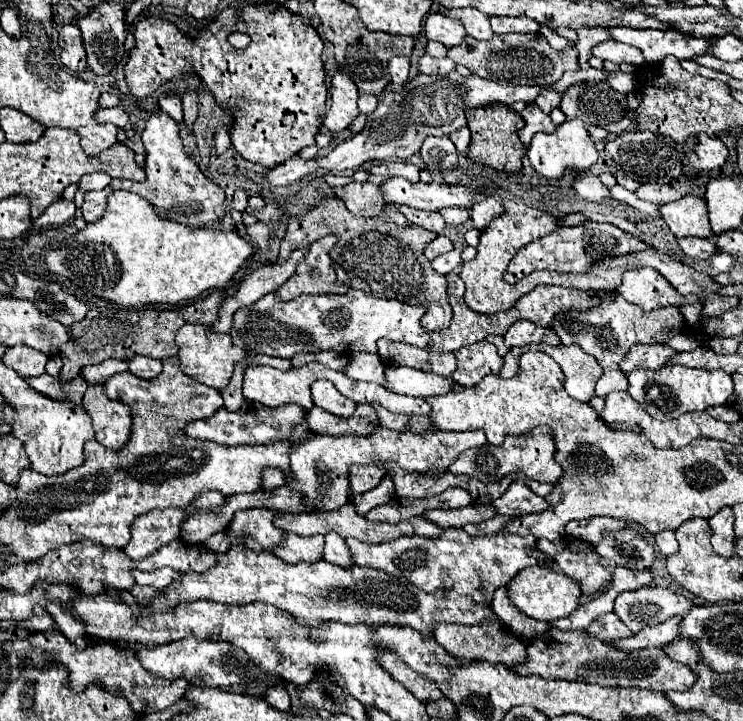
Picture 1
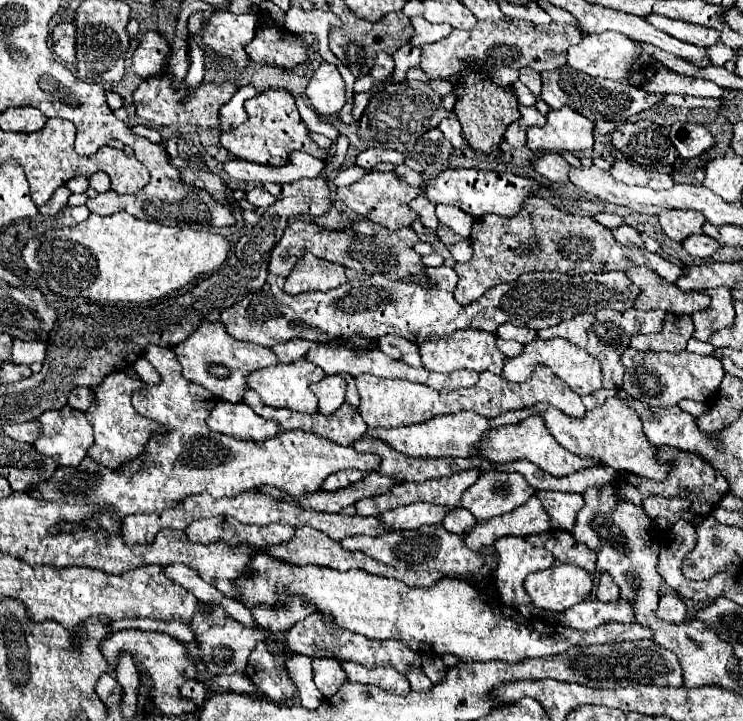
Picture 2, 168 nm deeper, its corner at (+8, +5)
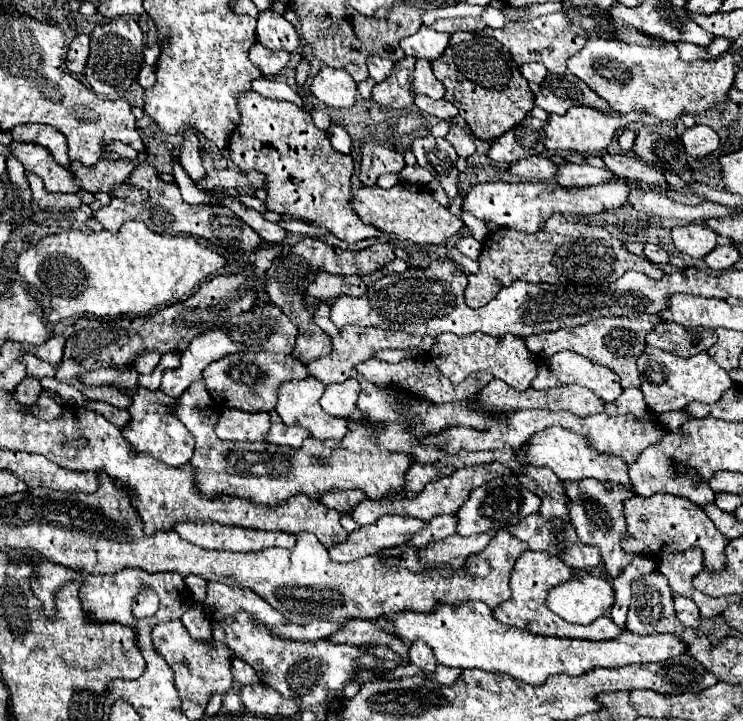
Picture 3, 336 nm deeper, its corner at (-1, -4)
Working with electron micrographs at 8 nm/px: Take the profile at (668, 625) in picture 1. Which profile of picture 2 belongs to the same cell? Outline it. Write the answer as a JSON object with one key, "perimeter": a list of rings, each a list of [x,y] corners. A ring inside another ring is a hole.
{"perimeter":[[[665,595],[657,607],[657,619],[667,623],[683,623],[685,621],[685,603],[677,595]]]}

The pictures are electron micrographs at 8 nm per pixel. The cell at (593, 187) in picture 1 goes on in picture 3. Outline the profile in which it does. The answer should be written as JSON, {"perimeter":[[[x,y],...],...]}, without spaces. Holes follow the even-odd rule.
{"perimeter":[[[528,156],[528,158],[522,158],[514,164],[510,164],[508,174],[520,176],[530,182],[534,182],[534,180],[550,182],[554,178],[554,168],[556,168],[556,164],[544,156]]]}

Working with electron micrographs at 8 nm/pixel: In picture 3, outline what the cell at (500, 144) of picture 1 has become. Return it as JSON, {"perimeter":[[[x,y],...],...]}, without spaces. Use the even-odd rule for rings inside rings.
{"perimeter":[[[472,32],[452,34],[444,54],[432,62],[432,70],[446,88],[444,98],[460,110],[472,134],[480,140],[492,140],[506,128],[514,128],[534,108],[534,94],[518,64],[494,38]]]}

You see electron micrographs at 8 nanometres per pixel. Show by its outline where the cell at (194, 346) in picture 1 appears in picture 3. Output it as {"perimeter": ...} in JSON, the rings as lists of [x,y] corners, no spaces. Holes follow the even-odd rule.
{"perimeter":[[[242,352],[230,354],[204,368],[204,384],[212,400],[220,406],[242,408],[246,412],[270,412],[278,402],[278,386],[288,380],[304,380],[308,368],[290,354],[272,352]]]}

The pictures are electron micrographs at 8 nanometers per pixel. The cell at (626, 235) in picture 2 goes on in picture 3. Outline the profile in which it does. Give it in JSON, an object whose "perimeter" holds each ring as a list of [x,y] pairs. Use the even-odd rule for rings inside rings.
{"perimeter":[[[646,244],[644,254],[654,264],[668,264],[670,262],[670,254],[666,250],[662,250],[660,246],[656,246],[656,244]]]}

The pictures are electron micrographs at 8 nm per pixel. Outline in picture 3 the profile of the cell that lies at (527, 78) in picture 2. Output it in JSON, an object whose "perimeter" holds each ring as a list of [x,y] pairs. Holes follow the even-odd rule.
{"perimeter":[[[538,62],[522,64],[520,70],[522,70],[522,74],[524,74],[524,78],[526,78],[528,82],[536,82],[536,84],[542,84],[542,80],[544,80],[544,76],[546,76],[546,68],[544,68],[542,64],[538,64]]]}

